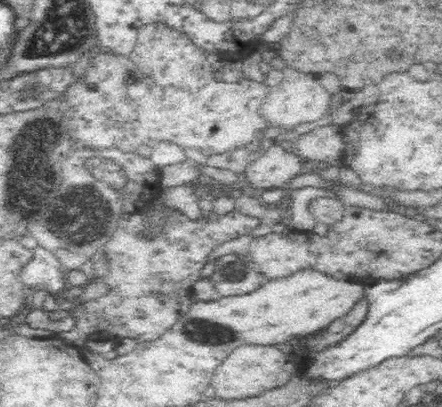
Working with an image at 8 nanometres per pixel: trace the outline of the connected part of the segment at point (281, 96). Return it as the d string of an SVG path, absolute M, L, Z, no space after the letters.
M283 61L285 68L284 77L276 85L270 86L270 98L262 110L262 117L270 122L271 126L281 128L282 131L288 131L293 134L293 128L304 122L316 122L329 112L328 106L332 102L330 92L324 90L324 86L318 78L302 72L294 72L294 68Z

